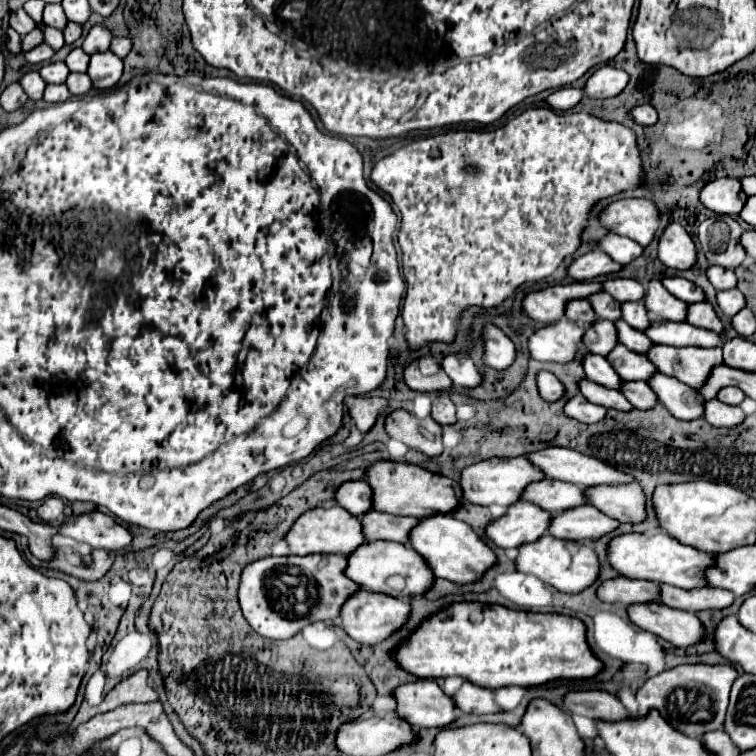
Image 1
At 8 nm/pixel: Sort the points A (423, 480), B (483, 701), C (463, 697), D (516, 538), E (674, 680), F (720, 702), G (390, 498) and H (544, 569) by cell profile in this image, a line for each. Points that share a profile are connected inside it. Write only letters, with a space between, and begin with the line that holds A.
A G
B C
D
E F
H

